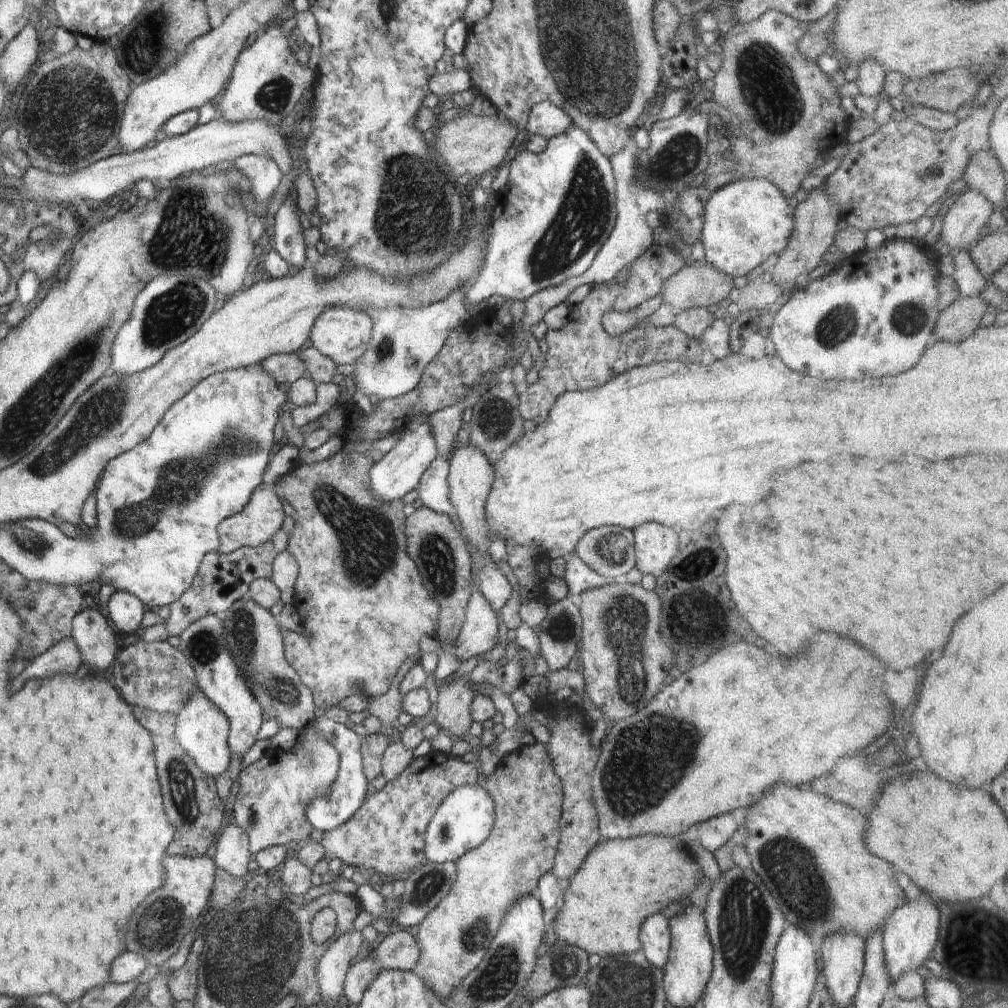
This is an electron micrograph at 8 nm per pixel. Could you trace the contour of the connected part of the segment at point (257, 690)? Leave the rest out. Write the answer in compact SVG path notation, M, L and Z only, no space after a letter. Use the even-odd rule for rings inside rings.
M245 597L236 600L224 612L222 630L226 636L226 650L230 650L230 656L238 664L238 670L242 672L246 682L250 682L250 690L262 706L264 721L275 720L280 728L301 732L316 721L317 707L311 690L302 684L294 667L284 658L284 631L279 626L278 617Z

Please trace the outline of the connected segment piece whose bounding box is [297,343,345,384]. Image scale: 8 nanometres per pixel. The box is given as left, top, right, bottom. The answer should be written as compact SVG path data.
M308 343L297 353L300 360L306 364L306 376L315 383L333 382L344 378L345 371L343 368L334 364L331 358L326 358L320 354L312 344Z

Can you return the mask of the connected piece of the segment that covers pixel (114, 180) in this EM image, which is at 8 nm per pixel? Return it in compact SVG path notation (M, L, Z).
M214 118L209 122L198 125L187 133L180 136L161 136L153 144L143 147L139 151L131 153L124 152L119 155L103 158L100 162L95 162L94 166L82 168L74 174L50 174L44 170L30 167L26 169L24 178L20 179L17 186L8 185L8 188L14 187L14 194L20 194L24 198L30 198L38 204L42 202L58 202L61 204L71 204L72 200L82 198L92 207L100 202L104 202L120 194L125 189L132 188L140 180L148 180L158 185L160 188L176 178L194 172L194 170L203 170L218 164L219 162L230 162L240 159L241 156L249 154L264 154L270 156L280 168L283 175L288 174L292 168L292 157L289 151L289 140L278 124L270 124L264 120L244 120L244 122L234 122L226 118Z

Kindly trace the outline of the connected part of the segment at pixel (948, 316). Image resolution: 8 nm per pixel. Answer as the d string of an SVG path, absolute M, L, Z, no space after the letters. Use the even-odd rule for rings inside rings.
M959 295L950 306L940 311L933 338L958 344L976 332L980 320L990 310L981 297Z

